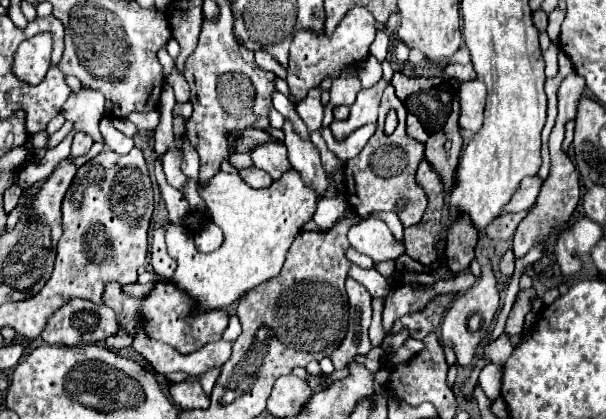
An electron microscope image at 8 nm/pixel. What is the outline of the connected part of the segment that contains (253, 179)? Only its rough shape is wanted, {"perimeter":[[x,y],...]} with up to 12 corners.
{"perimeter":[[258,168],[240,170],[252,188],[268,188],[274,182]]}

